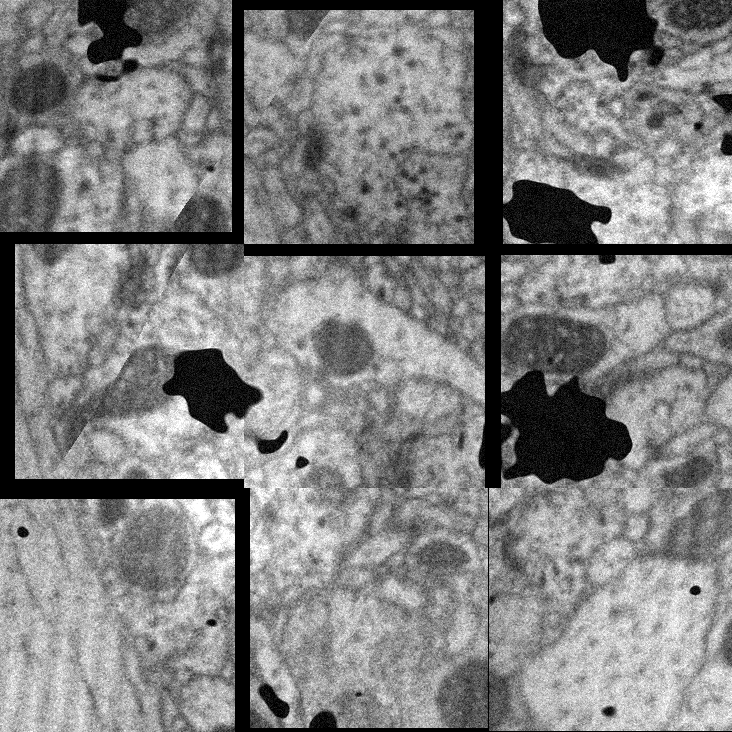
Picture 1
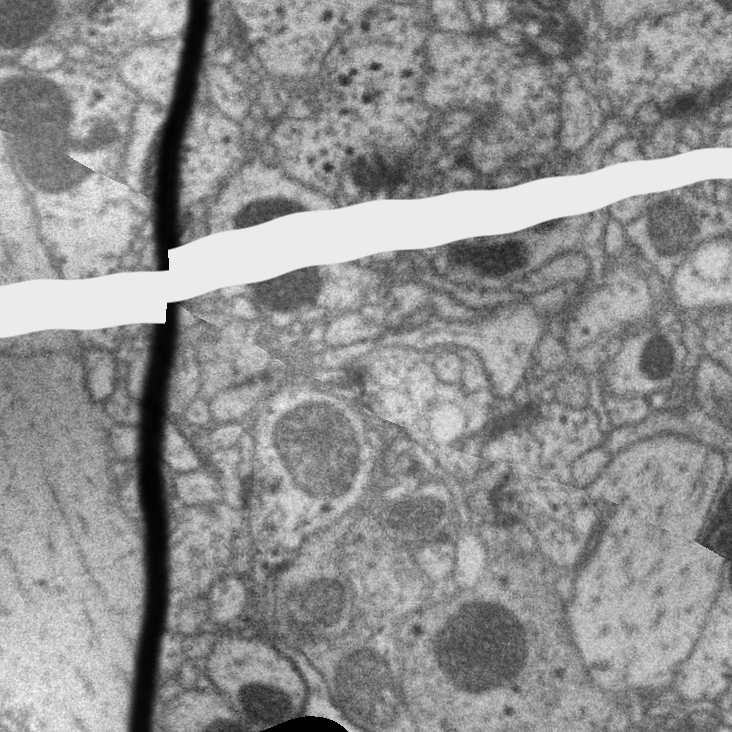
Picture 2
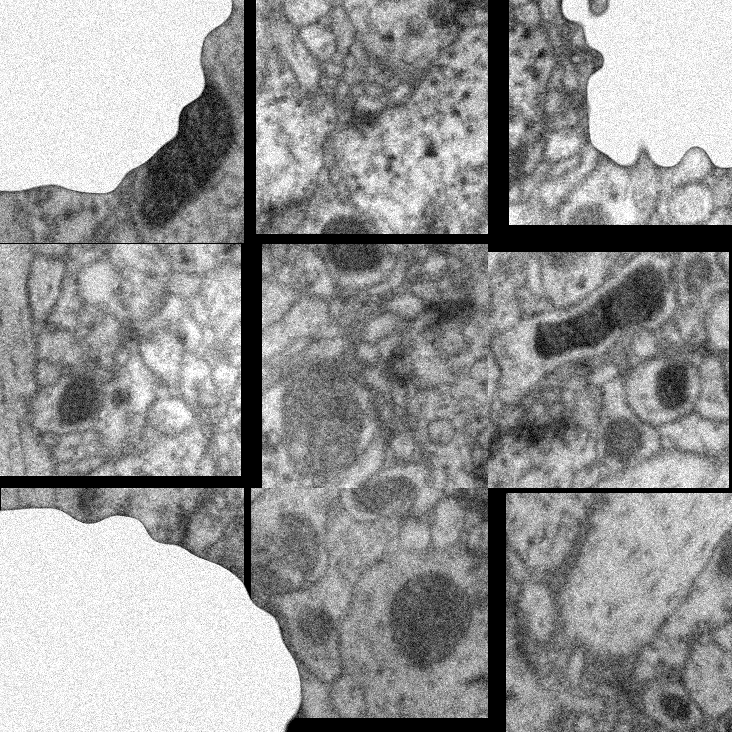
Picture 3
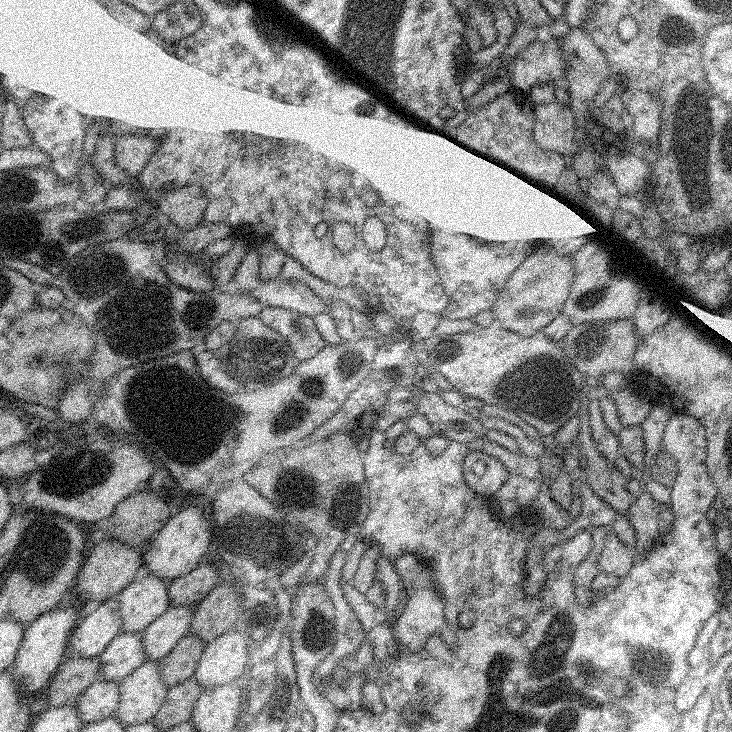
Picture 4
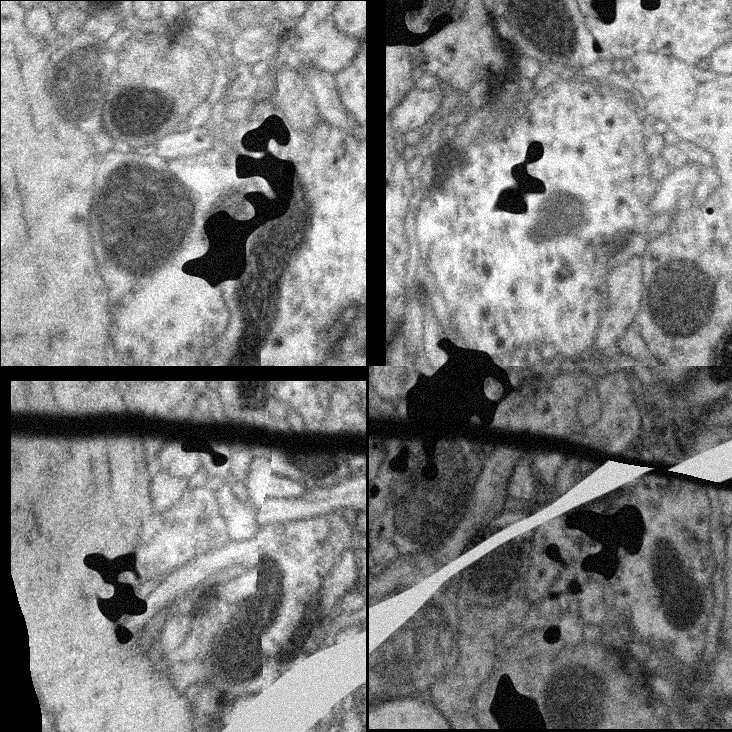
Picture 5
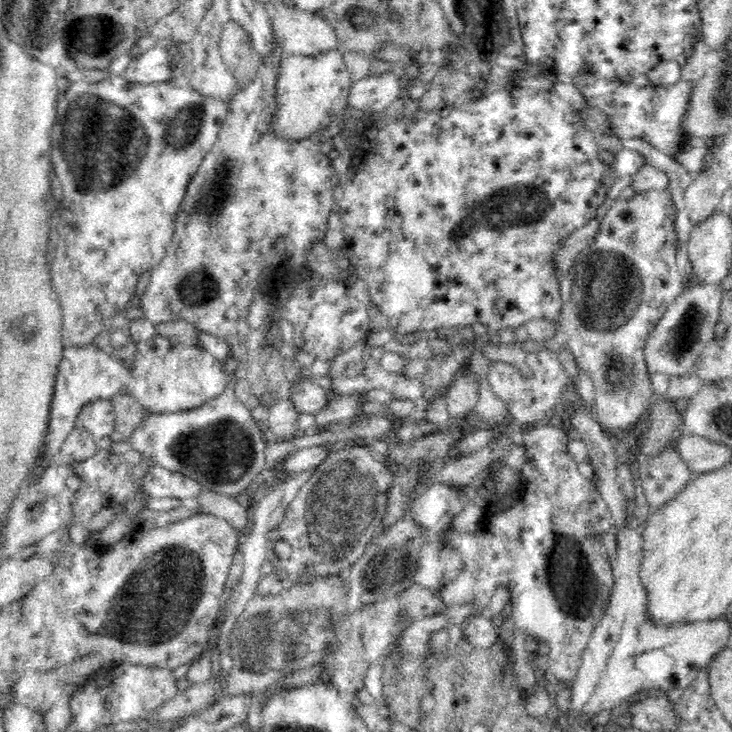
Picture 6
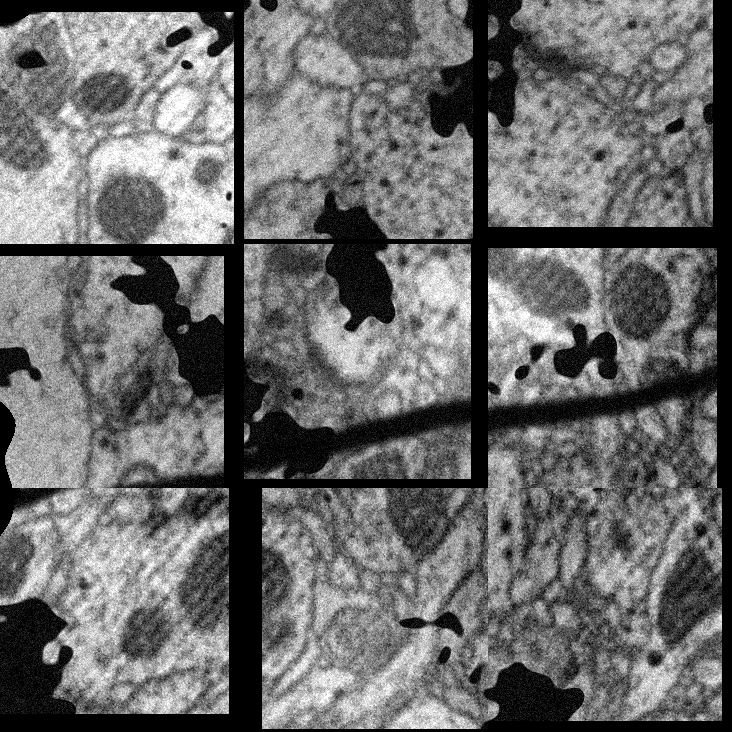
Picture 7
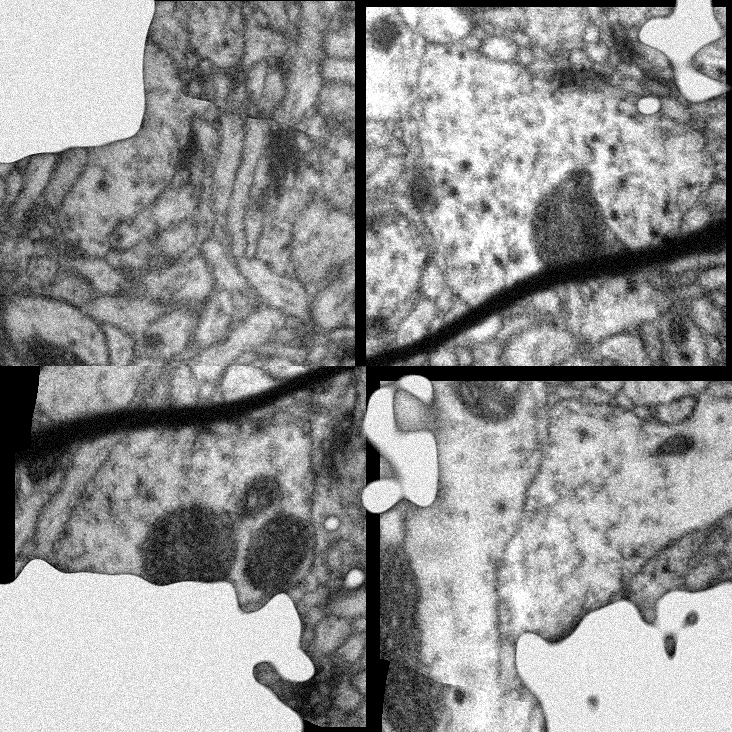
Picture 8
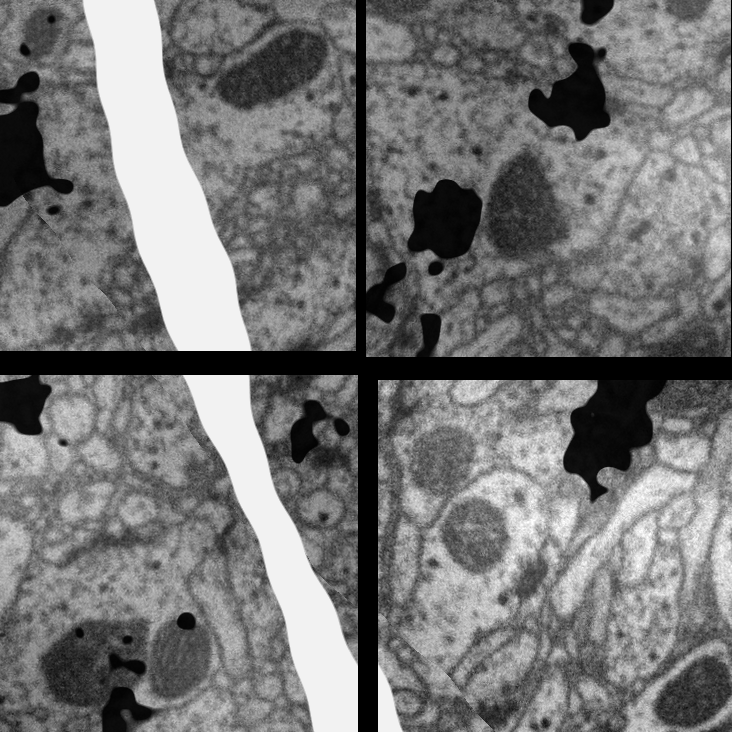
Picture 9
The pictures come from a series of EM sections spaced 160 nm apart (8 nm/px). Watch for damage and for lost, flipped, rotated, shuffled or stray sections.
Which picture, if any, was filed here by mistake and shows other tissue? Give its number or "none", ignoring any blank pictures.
4

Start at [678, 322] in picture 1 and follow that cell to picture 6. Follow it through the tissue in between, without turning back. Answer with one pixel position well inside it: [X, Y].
[711, 247]

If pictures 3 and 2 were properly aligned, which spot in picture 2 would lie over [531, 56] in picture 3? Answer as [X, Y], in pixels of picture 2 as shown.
[440, 23]

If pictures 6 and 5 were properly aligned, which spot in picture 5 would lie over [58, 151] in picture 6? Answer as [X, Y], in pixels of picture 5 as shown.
[108, 227]

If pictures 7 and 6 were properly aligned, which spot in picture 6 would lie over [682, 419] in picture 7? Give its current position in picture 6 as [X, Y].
[646, 463]

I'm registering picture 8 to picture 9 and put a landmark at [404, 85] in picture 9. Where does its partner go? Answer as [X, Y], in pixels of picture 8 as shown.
[475, 77]

